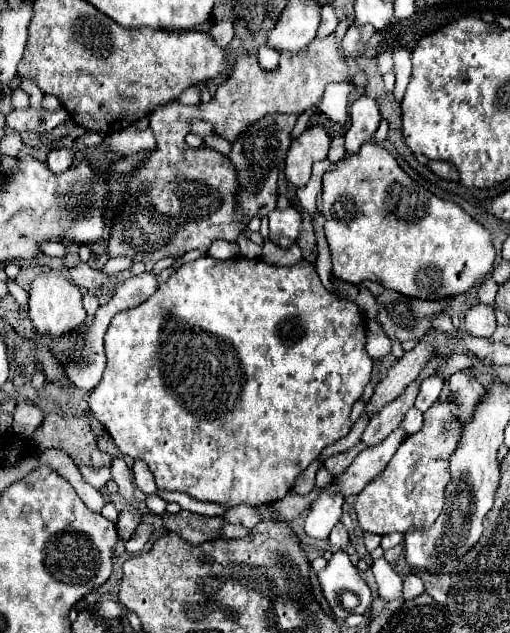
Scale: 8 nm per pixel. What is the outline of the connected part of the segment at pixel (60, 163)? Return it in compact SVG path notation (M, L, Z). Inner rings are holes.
M75 140L75 144L71 148L59 148L59 150L53 150L47 158L47 166L51 172L59 174L59 172L65 172L71 162L73 162L73 156L77 154L79 148L85 148L85 144L81 144L79 140Z

